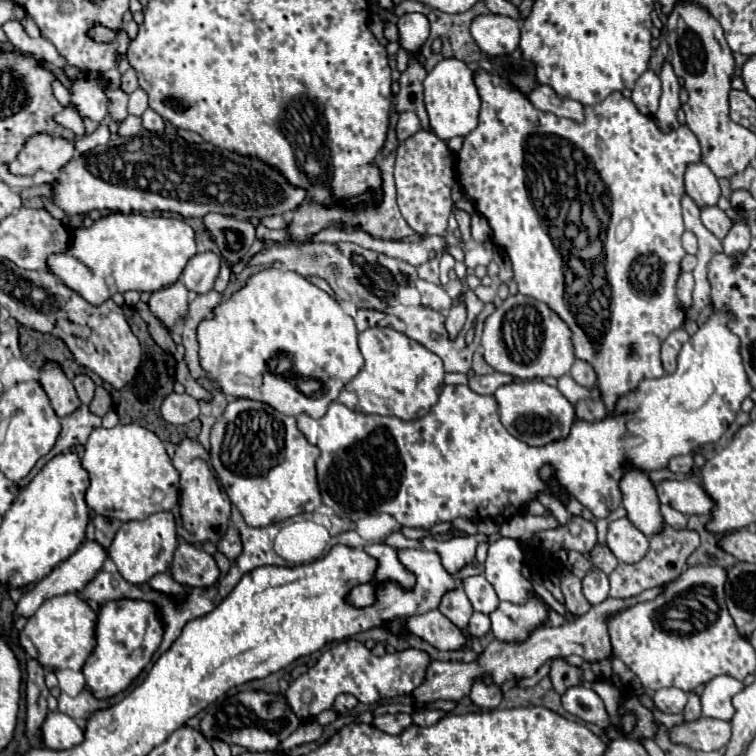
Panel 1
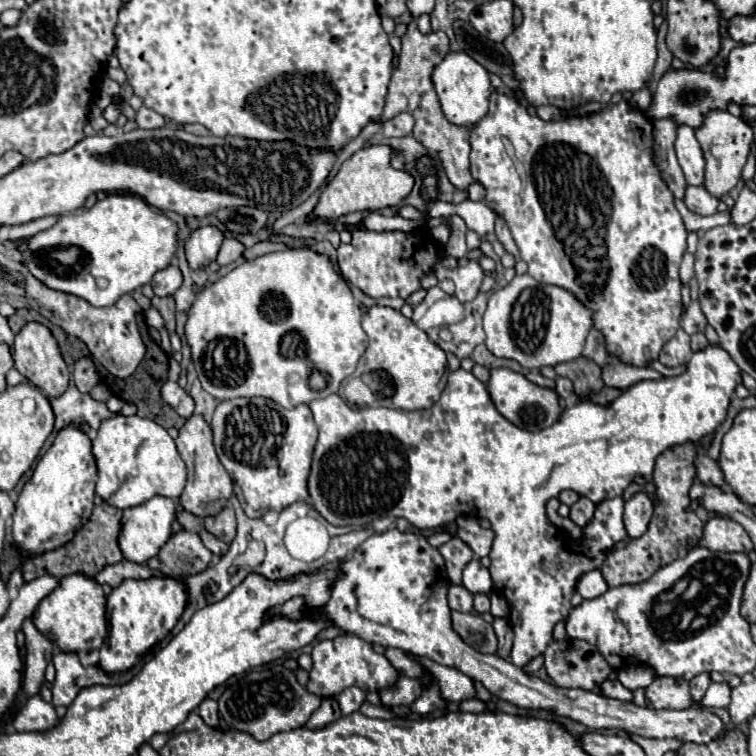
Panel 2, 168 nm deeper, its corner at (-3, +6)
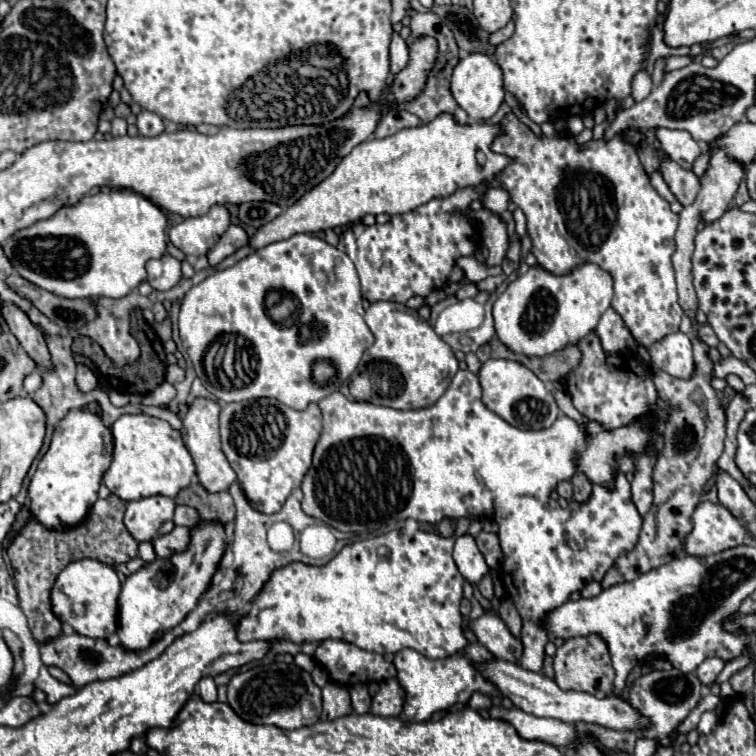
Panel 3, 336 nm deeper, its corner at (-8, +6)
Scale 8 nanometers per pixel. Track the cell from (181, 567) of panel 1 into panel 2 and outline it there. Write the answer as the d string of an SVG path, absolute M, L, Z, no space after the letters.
M179 530L171 534L167 544L159 550L163 566L171 570L173 576L185 578L197 572L203 572L211 560L211 552L203 546L199 534L189 530Z

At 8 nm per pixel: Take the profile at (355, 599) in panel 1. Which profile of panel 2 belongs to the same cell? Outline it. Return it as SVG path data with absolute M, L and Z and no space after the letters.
M397 528L387 530L383 534L373 534L369 536L363 544L359 544L351 558L341 560L339 562L339 570L341 570L341 578L337 578L331 584L331 598L325 606L321 608L307 608L305 600L295 596L291 600L287 600L281 606L269 608L265 612L263 620L271 620L275 616L283 616L289 620L305 620L307 616L311 616L313 620L323 620L323 622L331 622L333 626L337 626L339 630L359 636L361 640L367 640L369 644L379 644L379 646L393 646L393 648L401 648L405 652L411 652L415 656L425 656L431 658L437 664L443 666L451 666L461 670L465 676L469 676L475 682L481 682L493 696L507 700L519 708L527 708L527 710L547 710L555 716L565 716L571 718L591 730L615 730L615 732L627 732L627 734L637 734L637 736L647 736L647 738L677 738L681 742L697 742L697 744L707 744L711 740L715 740L717 736L721 736L723 732L723 722L709 710L701 710L701 708L687 708L687 710L651 710L651 708L641 708L633 702L621 702L621 700L613 700L589 690L573 690L573 688L559 688L555 684L543 682L537 676L531 676L527 672L523 672L523 668L517 668L509 662L509 658L499 658L497 654L481 654L475 648L471 648L469 644L465 644L461 640L461 636L453 630L451 626L451 608L447 604L447 588L449 588L449 578L447 578L447 570L445 570L445 562L443 556L439 554L437 548L433 548L425 536L421 534L413 534L413 532L399 532Z

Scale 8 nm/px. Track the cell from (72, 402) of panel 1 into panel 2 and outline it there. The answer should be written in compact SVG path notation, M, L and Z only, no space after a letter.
M27 322L13 340L13 356L15 356L15 368L33 384L39 386L47 396L61 396L69 386L69 370L67 364L61 358L61 352L57 348L57 342L53 334L37 322Z

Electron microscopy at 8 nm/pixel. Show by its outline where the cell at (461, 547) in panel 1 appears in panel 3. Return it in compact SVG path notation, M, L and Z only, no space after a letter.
M464 582L463 595L470 600L472 606L470 614L464 616L464 622L462 622L464 634L468 636L468 640L472 640L472 648L468 648L468 652L464 656L430 660L412 648L404 648L404 650L394 654L394 666L398 670L398 680L400 680L402 688L406 690L406 704L404 704L404 710L400 714L402 720L426 720L434 712L446 710L452 704L458 704L458 702L468 704L468 698L472 696L472 692L482 692L486 696L498 696L496 688L492 688L492 684L488 684L488 680L484 680L480 676L480 672L476 672L476 668L472 668L472 664L476 660L488 660L488 656L492 656L484 646L478 644L476 636L472 636L472 632L468 630L468 620L484 614L482 606L473 596L473 588L474 586L470 582Z

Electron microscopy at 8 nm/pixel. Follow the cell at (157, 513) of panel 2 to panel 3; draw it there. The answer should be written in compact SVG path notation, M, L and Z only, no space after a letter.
M150 496L144 500L128 502L124 524L136 542L152 542L160 526L174 516L174 500L166 496Z

